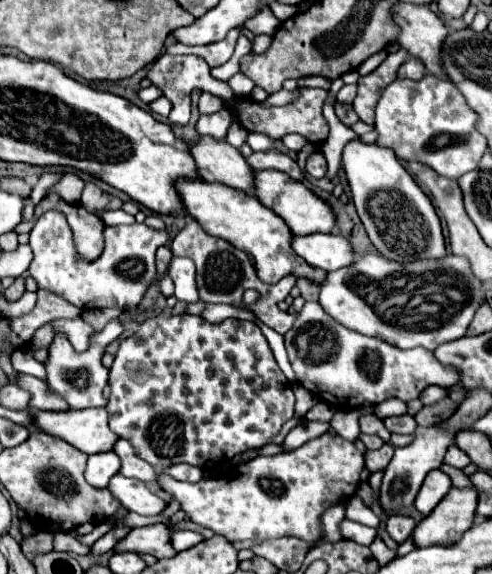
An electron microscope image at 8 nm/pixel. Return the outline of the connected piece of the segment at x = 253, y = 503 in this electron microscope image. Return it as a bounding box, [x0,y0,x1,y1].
[157,433,365,543]

